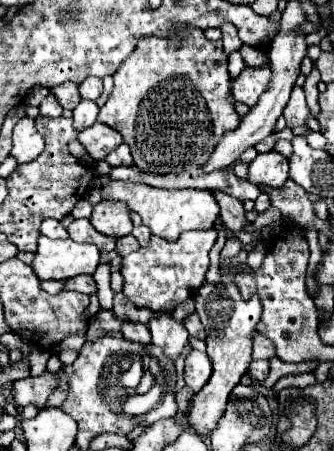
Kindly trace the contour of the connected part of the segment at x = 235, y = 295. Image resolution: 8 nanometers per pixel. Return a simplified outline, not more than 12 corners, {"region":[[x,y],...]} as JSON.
{"region":[[221,266],[195,310],[213,376],[193,396],[189,424],[209,434],[251,362],[259,296],[243,300]]}

